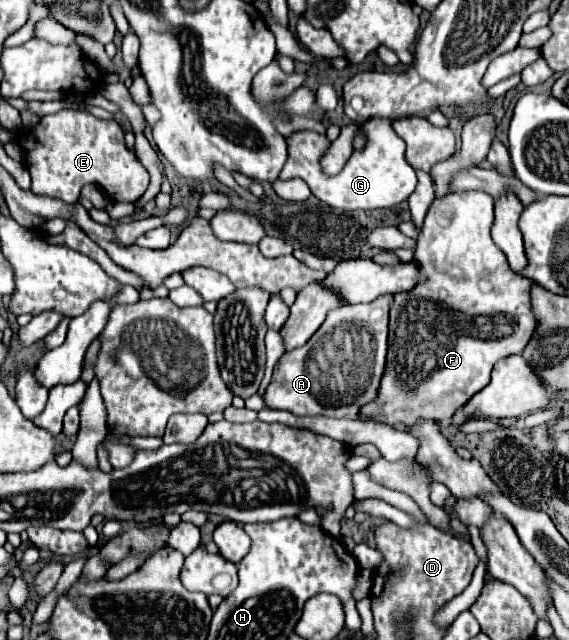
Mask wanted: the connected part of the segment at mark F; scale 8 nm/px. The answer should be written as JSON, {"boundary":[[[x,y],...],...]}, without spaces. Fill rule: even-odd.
{"boundary":[[[460,191],[460,193],[450,193],[442,199],[434,199],[432,207],[428,209],[428,215],[424,217],[424,225],[420,229],[420,237],[418,237],[418,245],[416,245],[416,253],[414,253],[414,261],[420,263],[420,271],[424,271],[424,283],[418,283],[412,291],[404,291],[400,295],[394,295],[394,303],[390,309],[390,335],[388,335],[388,355],[386,355],[386,371],[380,379],[380,399],[376,399],[376,403],[368,403],[368,407],[364,407],[364,415],[372,415],[372,411],[380,411],[380,423],[392,425],[392,427],[410,427],[412,423],[416,423],[416,419],[432,419],[432,421],[448,421],[452,419],[452,415],[464,407],[468,403],[468,399],[472,399],[480,389],[484,389],[490,383],[490,371],[496,365],[496,361],[514,355],[514,353],[522,353],[522,349],[526,347],[526,343],[530,341],[534,329],[536,329],[536,319],[530,311],[530,279],[524,279],[520,275],[516,275],[510,267],[508,261],[504,257],[504,253],[494,245],[492,237],[490,237],[490,229],[494,223],[494,199],[484,193],[484,191]]]}

